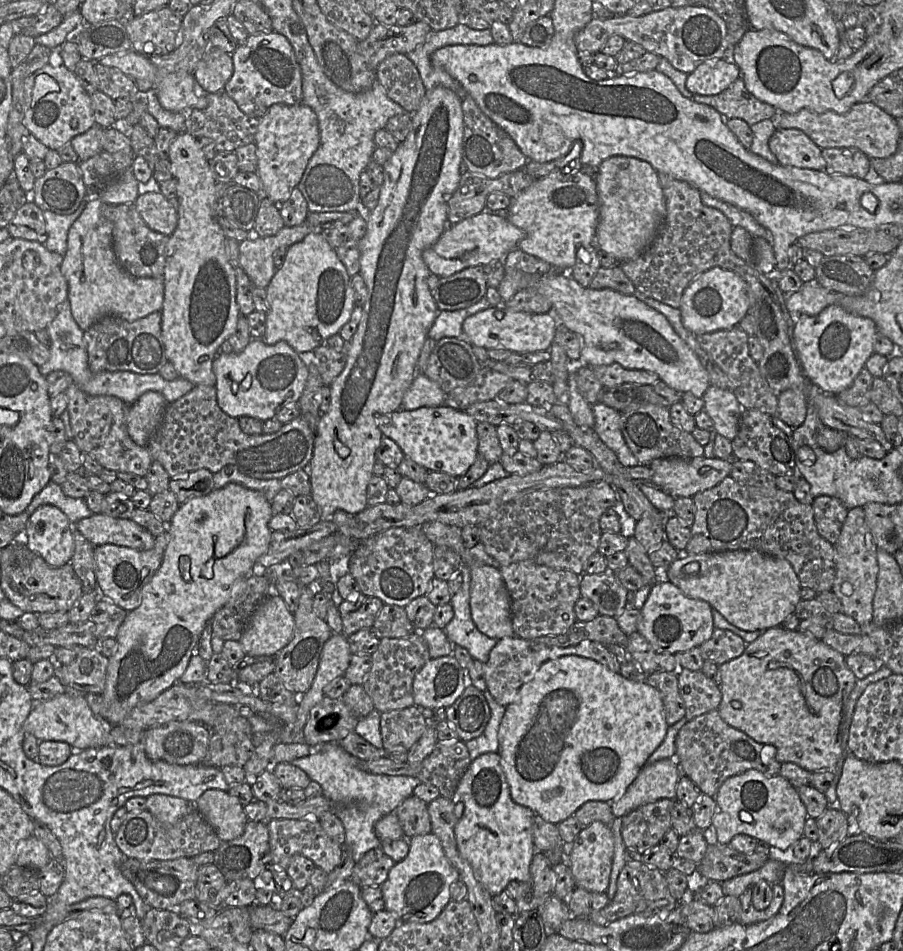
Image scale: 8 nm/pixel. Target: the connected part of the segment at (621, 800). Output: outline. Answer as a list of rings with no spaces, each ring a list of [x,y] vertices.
[[[674,758],[646,764],[625,793],[610,802],[614,817],[622,818],[640,806],[661,799],[675,800],[676,786],[681,776]]]

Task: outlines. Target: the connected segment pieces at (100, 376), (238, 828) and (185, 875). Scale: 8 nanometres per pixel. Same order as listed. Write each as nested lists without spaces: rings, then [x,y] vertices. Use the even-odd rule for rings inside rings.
[[[68,300],[59,306],[57,316],[47,326],[46,330],[51,337],[50,358],[44,365],[39,367],[40,372],[45,377],[57,370],[67,372],[72,377],[74,384],[89,395],[114,396],[121,399],[125,404],[132,405],[145,392],[156,391],[161,393],[169,404],[194,388],[190,381],[180,378],[180,376],[174,381],[167,381],[159,373],[138,374],[130,371],[93,373],[88,364],[88,353],[83,340],[84,331],[74,320]]]
[[[219,789],[206,790],[196,801],[195,808],[213,827],[222,842],[234,840],[243,834],[248,821],[244,806],[227,791]]]
[[[124,857],[121,872],[136,888],[148,908],[174,910],[186,900],[196,899],[198,866],[193,858],[141,861]]]

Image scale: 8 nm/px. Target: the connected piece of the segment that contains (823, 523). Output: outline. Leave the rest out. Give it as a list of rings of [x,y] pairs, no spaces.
[[[826,495],[814,498],[811,507],[819,535],[835,545],[848,510],[839,499]]]

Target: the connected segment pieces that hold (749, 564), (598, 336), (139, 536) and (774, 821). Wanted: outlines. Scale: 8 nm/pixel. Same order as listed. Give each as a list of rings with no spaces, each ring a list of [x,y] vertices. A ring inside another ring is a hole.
[[[755,550],[682,555],[668,568],[655,568],[656,582],[670,582],[687,597],[706,601],[733,626],[753,632],[780,627],[794,613],[801,585],[791,564]]]
[[[515,269],[505,271],[497,290],[503,302],[506,302],[518,291],[527,288],[533,288],[545,296],[565,327],[581,338],[581,354],[579,360],[574,362],[577,363],[577,366],[592,368],[619,363],[626,369],[645,370],[655,373],[669,387],[683,393],[691,392],[696,397],[702,397],[711,385],[706,367],[695,352],[676,333],[667,318],[634,295],[625,295],[612,289],[582,287],[569,274],[528,274]]]
[[[103,513],[92,514],[73,524],[92,545],[113,544],[138,551],[149,550],[155,537],[131,519],[113,518]]]
[[[748,770],[732,776],[720,786],[716,796],[716,810],[712,819],[713,839],[729,844],[739,834],[751,836],[770,847],[786,851],[803,837],[808,818],[797,789],[781,775],[766,776],[757,770]]]

